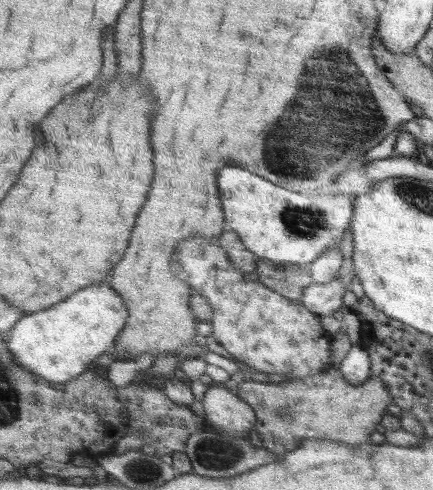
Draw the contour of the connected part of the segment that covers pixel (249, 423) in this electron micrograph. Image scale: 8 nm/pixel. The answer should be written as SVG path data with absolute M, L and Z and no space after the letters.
M216 383L206 392L204 406L208 425L231 437L248 440L249 430L254 428L257 418L253 408L240 395Z

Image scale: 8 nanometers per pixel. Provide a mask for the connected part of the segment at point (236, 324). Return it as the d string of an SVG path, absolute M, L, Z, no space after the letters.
M196 238L190 240L190 244L182 244L178 250L178 260L174 260L174 272L178 272L184 280L190 280L194 290L212 302L215 338L244 366L268 374L285 374L289 378L306 378L324 372L331 361L328 360L331 344L328 344L329 333L320 326L318 316L300 302L283 297L261 282L244 280L242 271L233 264L230 253L222 245L212 244L206 238Z

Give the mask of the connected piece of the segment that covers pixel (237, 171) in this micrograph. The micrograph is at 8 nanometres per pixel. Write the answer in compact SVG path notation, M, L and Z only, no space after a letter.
M230 166L222 170L220 176L220 188L222 188L222 200L226 204L225 214L229 229L240 233L245 243L245 248L258 258L267 258L277 264L308 265L315 262L326 249L339 243L343 234L352 224L353 197L346 193L336 194L298 194L266 180L258 178L256 174L250 174L248 170L242 170L240 166Z

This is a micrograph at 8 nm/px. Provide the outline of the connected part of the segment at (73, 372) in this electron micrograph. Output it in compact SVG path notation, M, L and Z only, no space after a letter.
M90 286L82 292L77 292L66 302L54 305L52 308L41 310L36 314L28 314L8 332L6 341L9 350L13 352L15 360L20 362L26 370L40 374L48 382L62 384L78 378L82 373L94 366L97 358L109 352L117 343L121 332L127 327L130 311L124 298L110 286Z

